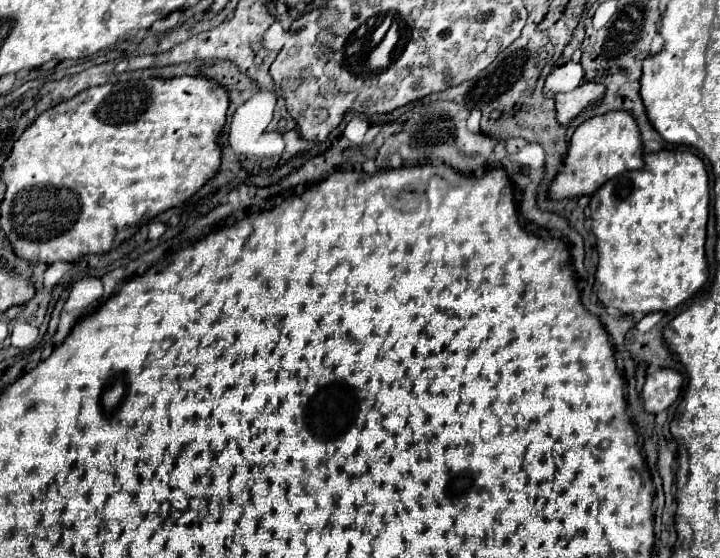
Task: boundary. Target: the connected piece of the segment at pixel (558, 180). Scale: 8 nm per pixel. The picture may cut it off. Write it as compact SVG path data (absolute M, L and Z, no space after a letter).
M616 110L610 114L594 116L582 122L570 138L568 156L550 184L550 198L574 198L574 196L590 196L610 178L628 172L640 170L644 166L644 148L642 134L636 118L630 118L626 110Z

